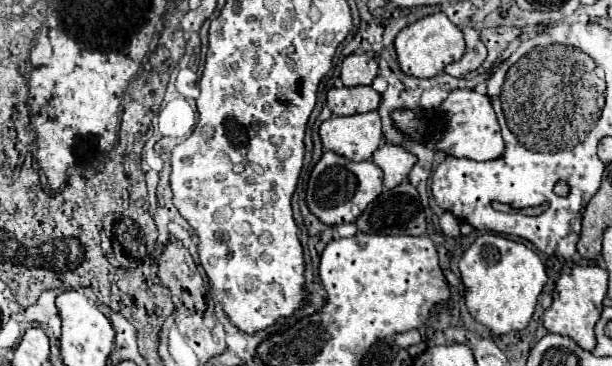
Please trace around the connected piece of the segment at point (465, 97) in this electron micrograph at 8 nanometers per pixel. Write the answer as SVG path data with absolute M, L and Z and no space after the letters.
M453 90L449 92L447 100L431 110L393 110L391 114L393 126L413 142L421 142L431 150L445 152L447 156L455 158L469 158L477 162L497 160L505 154L505 142L501 136L501 128L497 116L491 108L487 96L477 94L475 90Z

